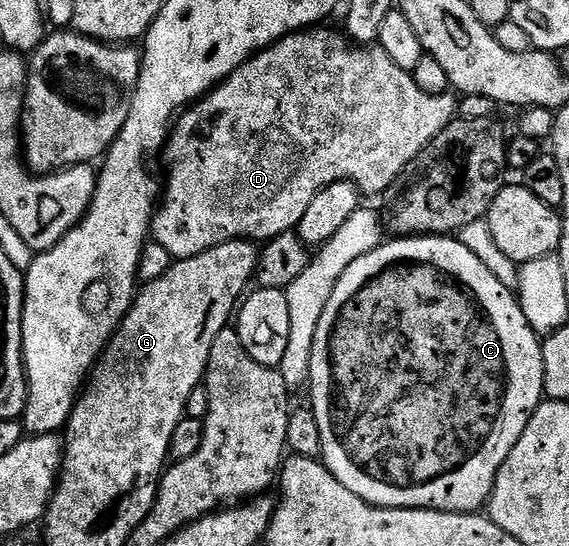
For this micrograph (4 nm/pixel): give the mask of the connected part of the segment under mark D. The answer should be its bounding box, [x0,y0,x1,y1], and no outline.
[151,27,459,259]

